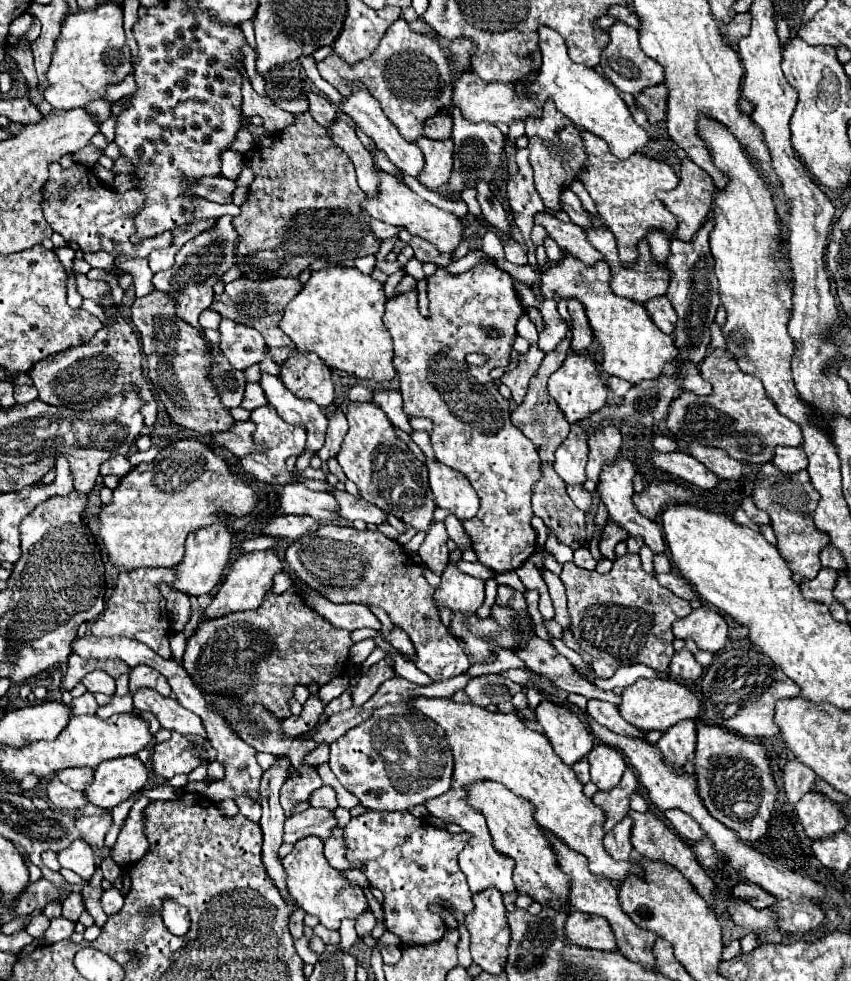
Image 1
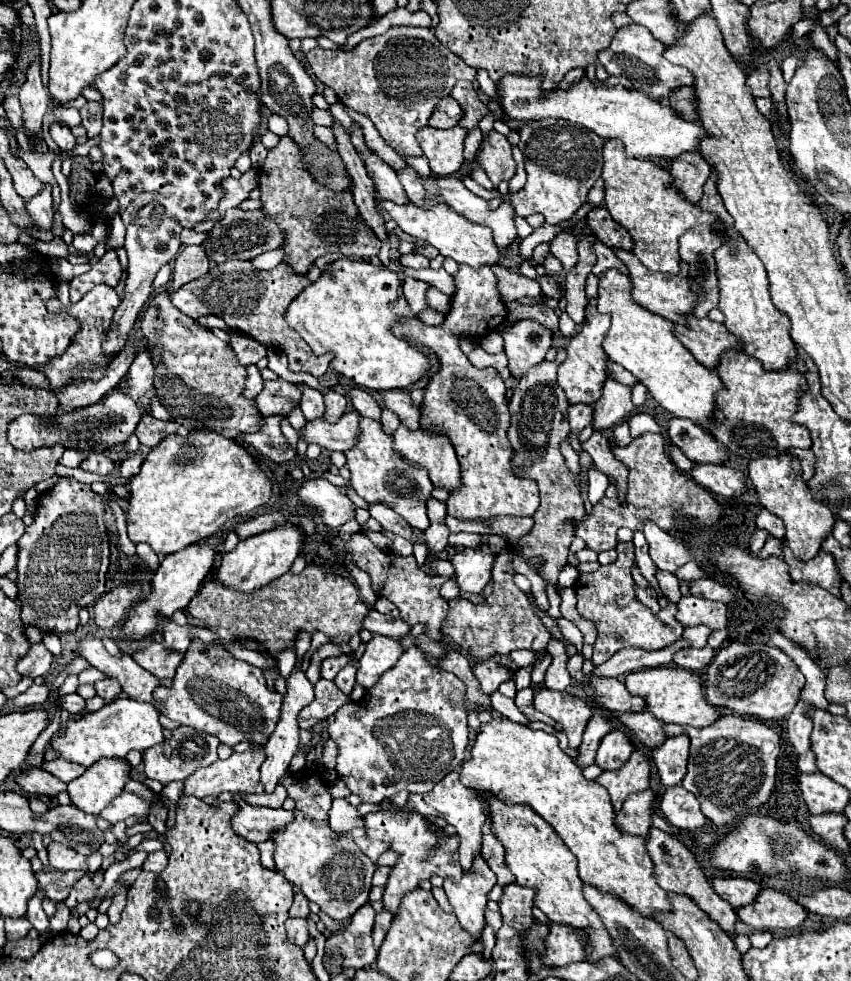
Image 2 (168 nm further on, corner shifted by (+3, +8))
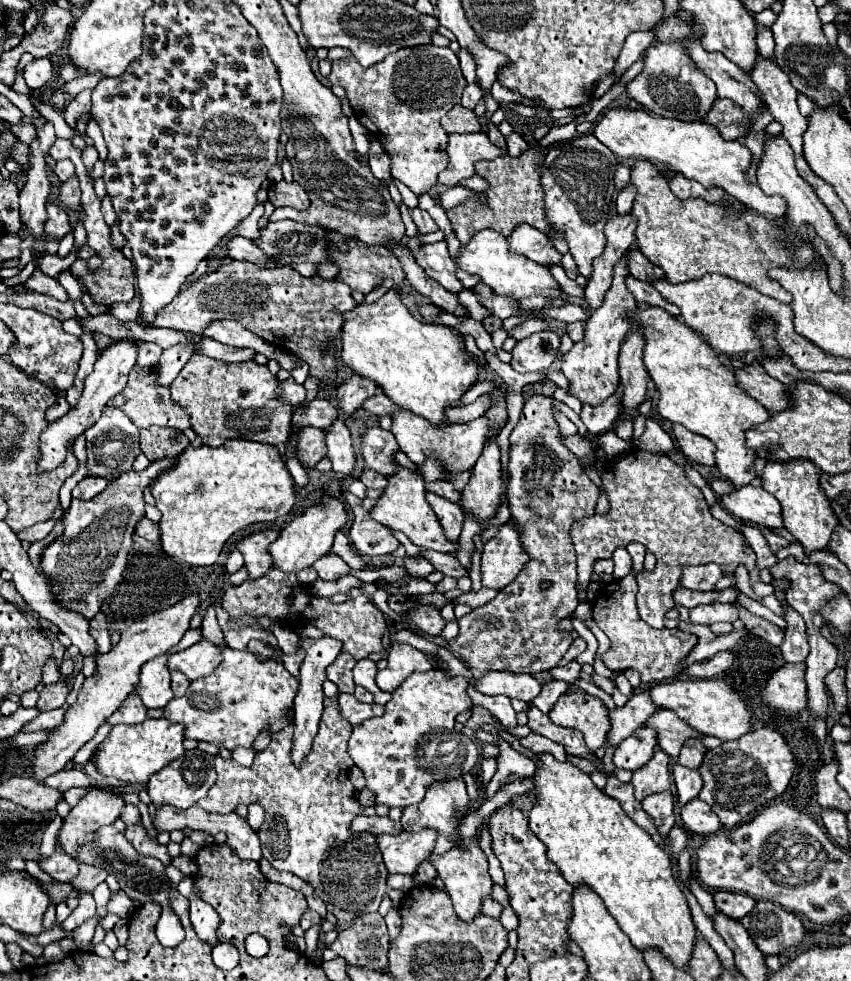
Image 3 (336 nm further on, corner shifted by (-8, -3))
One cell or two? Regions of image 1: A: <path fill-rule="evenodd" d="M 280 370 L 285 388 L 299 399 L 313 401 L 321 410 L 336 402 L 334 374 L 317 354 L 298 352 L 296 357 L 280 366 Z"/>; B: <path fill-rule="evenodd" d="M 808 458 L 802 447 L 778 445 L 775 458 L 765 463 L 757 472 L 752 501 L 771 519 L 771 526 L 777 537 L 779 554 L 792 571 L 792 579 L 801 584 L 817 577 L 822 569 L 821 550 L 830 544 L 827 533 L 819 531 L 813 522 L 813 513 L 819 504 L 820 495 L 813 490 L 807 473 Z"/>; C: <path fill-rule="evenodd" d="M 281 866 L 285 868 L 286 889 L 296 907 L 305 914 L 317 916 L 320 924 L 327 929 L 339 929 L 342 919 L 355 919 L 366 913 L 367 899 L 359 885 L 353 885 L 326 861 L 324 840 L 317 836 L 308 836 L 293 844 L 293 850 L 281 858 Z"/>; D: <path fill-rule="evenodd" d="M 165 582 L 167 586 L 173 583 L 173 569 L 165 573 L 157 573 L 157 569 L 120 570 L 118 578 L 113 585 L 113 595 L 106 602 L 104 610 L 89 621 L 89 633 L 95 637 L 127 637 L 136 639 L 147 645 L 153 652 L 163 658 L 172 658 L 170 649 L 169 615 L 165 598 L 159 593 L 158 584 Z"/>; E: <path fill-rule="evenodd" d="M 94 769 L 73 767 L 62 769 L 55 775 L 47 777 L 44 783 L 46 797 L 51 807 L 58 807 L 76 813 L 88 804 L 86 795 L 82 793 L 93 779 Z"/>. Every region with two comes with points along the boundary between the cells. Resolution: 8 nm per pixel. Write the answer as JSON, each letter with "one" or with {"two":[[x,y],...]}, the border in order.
{"A":"one","B":{"two":[[771,462],[784,472],[806,470]]},"C":"one","D":"one","E":{"two":[[55,775],[71,788],[81,791]]}}

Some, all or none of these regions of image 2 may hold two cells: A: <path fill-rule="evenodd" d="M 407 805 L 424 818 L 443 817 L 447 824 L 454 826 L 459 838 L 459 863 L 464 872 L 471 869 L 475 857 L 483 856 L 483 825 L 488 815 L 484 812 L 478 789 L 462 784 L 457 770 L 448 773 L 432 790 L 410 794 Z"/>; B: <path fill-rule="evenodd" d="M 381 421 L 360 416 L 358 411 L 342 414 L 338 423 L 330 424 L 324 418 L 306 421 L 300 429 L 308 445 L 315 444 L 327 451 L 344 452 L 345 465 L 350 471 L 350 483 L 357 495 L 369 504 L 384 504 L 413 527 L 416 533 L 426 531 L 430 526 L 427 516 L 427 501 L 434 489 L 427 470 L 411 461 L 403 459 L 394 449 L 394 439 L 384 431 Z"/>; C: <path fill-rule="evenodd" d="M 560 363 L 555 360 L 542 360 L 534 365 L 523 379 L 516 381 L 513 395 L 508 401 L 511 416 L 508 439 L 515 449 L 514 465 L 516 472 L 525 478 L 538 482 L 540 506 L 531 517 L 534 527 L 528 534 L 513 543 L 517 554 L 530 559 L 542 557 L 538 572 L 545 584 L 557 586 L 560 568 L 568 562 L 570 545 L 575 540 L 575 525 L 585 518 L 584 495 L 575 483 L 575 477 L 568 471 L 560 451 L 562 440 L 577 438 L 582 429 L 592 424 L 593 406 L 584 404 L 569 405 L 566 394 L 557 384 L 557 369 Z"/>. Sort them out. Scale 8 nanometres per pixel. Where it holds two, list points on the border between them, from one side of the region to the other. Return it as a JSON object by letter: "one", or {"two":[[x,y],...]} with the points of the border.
{"A":"one","B":{"two":[[361,416],[358,420],[356,442],[344,452]]},"C":{"two":[[569,405],[566,409],[566,419],[569,427],[567,437]]}}

